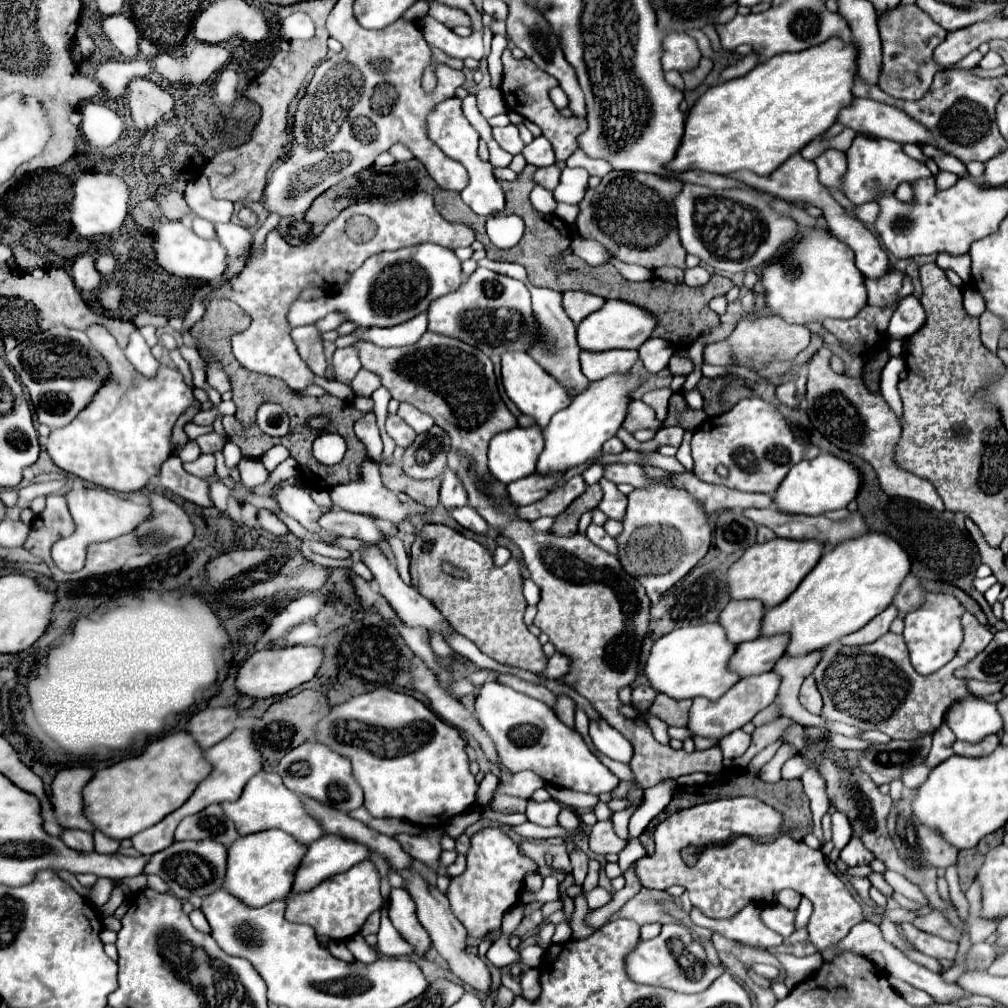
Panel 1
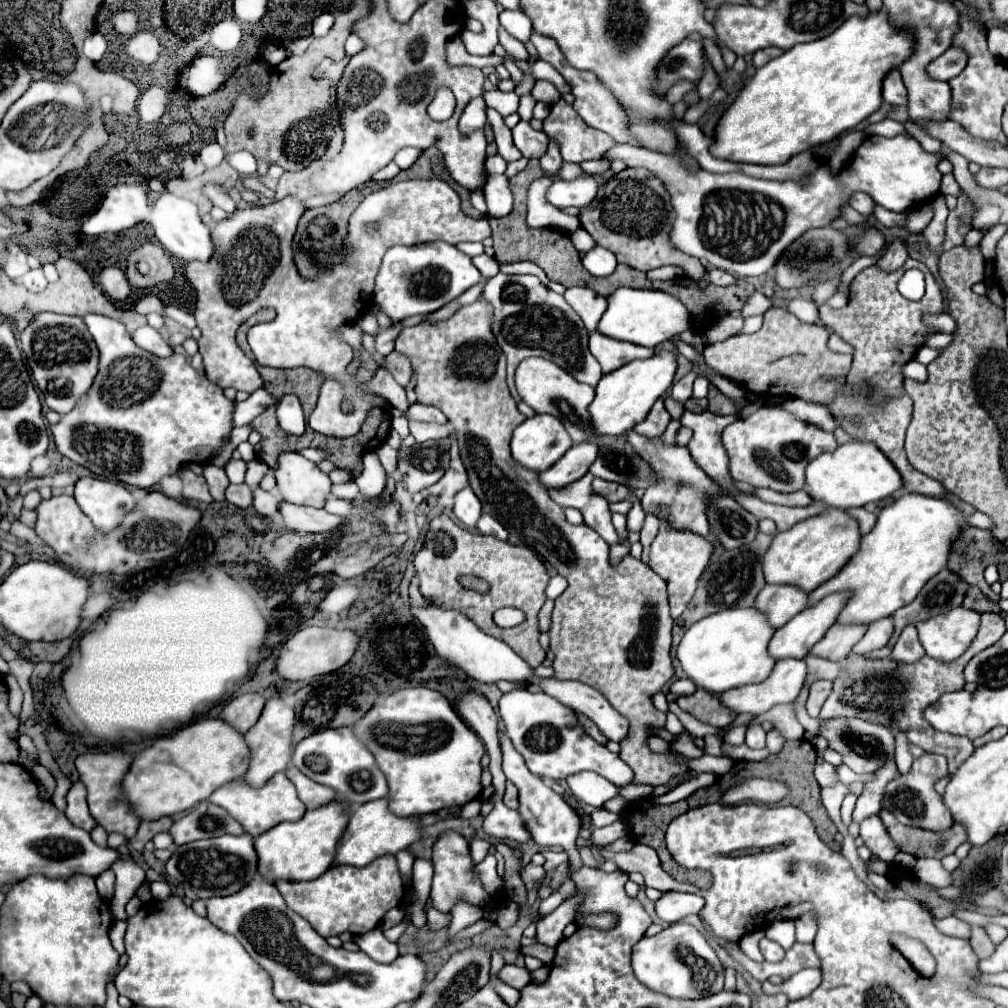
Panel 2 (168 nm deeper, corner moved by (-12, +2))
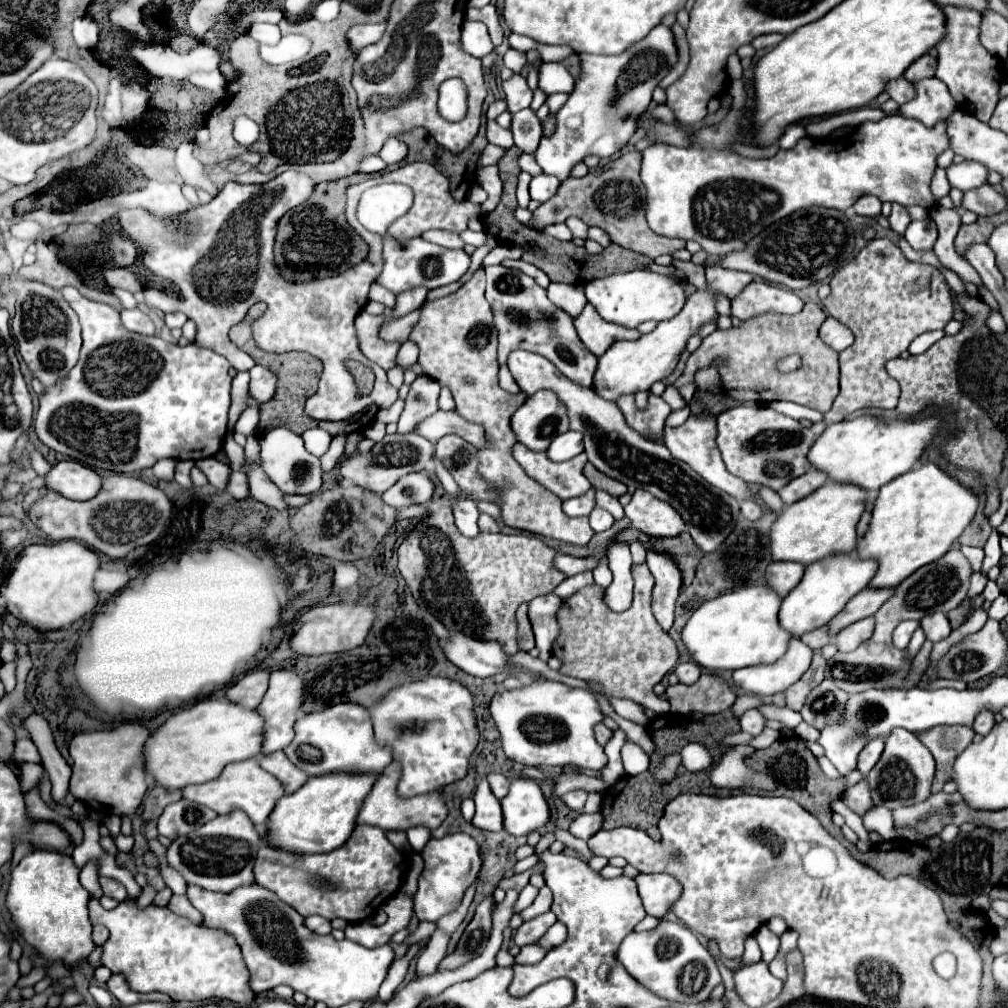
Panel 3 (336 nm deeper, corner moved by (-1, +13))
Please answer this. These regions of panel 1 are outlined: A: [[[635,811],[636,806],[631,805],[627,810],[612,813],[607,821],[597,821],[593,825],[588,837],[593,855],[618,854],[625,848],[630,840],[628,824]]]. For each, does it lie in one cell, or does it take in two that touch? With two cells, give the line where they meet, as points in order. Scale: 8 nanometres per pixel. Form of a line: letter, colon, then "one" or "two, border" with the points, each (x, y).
A: two, border (612, 818), (613, 830), (622, 839), (627, 841)

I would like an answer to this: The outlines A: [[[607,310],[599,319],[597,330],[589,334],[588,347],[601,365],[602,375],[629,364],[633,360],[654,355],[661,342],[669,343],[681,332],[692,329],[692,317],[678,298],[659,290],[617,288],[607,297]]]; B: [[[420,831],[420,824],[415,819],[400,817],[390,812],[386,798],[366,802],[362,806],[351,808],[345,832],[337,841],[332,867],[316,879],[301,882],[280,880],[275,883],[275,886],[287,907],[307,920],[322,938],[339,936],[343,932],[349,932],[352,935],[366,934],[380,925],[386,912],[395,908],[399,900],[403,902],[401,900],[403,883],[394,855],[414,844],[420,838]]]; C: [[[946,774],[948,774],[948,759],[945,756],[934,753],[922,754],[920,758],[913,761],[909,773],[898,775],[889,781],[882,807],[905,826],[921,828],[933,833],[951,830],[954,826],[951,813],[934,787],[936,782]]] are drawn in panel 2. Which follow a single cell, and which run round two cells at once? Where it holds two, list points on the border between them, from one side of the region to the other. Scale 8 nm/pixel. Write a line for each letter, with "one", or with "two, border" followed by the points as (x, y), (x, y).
A: two, border (596, 331), (617, 340), (631, 341), (639, 345), (652, 347), (655, 350)
B: two, border (393, 855), (387, 853), (381, 857), (376, 857), (361, 867), (347, 864), (332, 866)
C: one

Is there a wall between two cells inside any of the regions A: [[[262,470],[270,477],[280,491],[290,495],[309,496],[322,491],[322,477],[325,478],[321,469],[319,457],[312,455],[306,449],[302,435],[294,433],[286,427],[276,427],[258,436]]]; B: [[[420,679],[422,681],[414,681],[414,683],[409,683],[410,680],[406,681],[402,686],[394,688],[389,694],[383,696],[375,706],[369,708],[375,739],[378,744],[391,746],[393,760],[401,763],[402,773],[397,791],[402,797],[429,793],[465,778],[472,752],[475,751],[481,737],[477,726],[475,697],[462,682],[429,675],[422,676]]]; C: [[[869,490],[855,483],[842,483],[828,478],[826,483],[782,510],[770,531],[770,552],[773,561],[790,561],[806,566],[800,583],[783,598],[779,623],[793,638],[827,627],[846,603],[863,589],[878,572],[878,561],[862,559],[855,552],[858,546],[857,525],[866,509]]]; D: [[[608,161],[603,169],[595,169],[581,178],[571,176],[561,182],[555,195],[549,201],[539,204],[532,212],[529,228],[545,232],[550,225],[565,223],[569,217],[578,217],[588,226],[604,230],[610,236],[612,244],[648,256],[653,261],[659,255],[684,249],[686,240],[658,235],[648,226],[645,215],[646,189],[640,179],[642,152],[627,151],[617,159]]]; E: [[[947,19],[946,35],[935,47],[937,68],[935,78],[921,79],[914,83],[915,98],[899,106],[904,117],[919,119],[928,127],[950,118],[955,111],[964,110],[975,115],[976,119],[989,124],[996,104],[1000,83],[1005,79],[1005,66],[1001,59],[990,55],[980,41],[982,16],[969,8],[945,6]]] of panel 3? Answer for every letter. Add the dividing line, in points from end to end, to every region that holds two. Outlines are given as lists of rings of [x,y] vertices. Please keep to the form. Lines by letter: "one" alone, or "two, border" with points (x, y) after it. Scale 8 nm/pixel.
A: one
B: one
C: two, border (854, 551), (833, 552), (817, 561), (810, 562), (806, 566)
D: one
E: two, border (935, 78), (939, 78), (947, 86), (959, 109)

